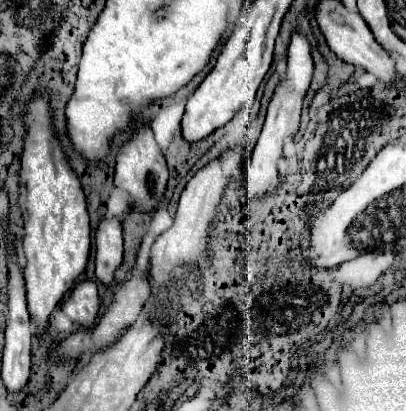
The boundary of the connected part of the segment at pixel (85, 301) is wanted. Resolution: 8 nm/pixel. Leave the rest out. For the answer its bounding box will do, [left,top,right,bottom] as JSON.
[60,280,100,328]

